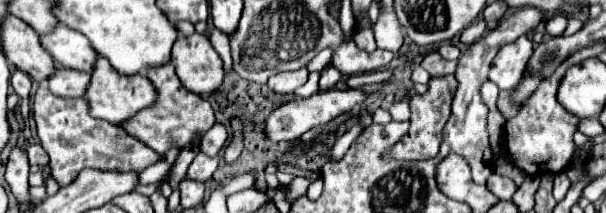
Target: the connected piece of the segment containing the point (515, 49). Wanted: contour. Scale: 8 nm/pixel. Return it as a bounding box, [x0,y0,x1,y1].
[489,37,533,89]

